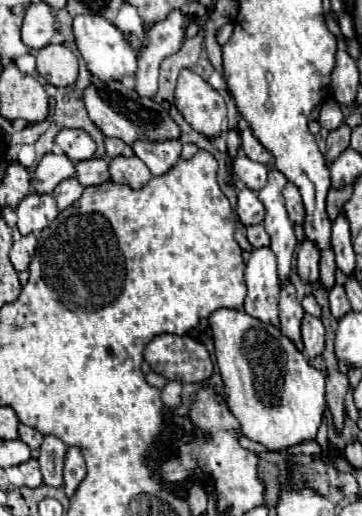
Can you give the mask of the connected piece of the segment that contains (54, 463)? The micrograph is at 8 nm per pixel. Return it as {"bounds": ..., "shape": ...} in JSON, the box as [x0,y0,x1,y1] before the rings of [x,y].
{"bounds":[39,437,67,487],"shape":[[[45,437],[39,449],[39,467],[43,473],[43,483],[49,487],[63,485],[63,461],[67,445],[57,437]]]}

